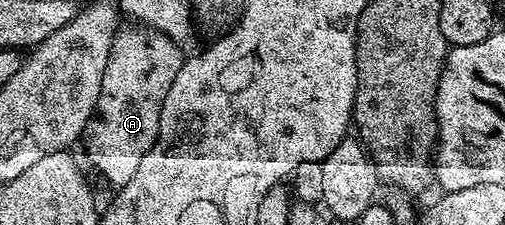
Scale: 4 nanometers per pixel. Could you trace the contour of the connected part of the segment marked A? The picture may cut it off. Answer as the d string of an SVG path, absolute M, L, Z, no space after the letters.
M146 26L130 27L115 34L100 97L85 131L87 152L92 162L114 186L125 185L133 178L141 158L145 158L153 146L165 94L169 94L169 86L173 86L173 78L177 78L177 70L181 70L185 59L185 52L179 49L182 47L164 32Z

